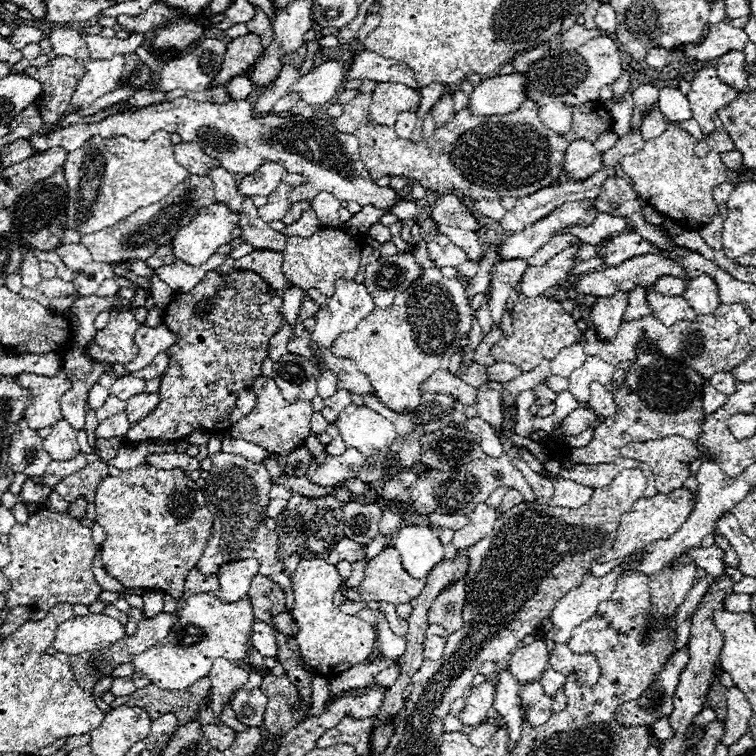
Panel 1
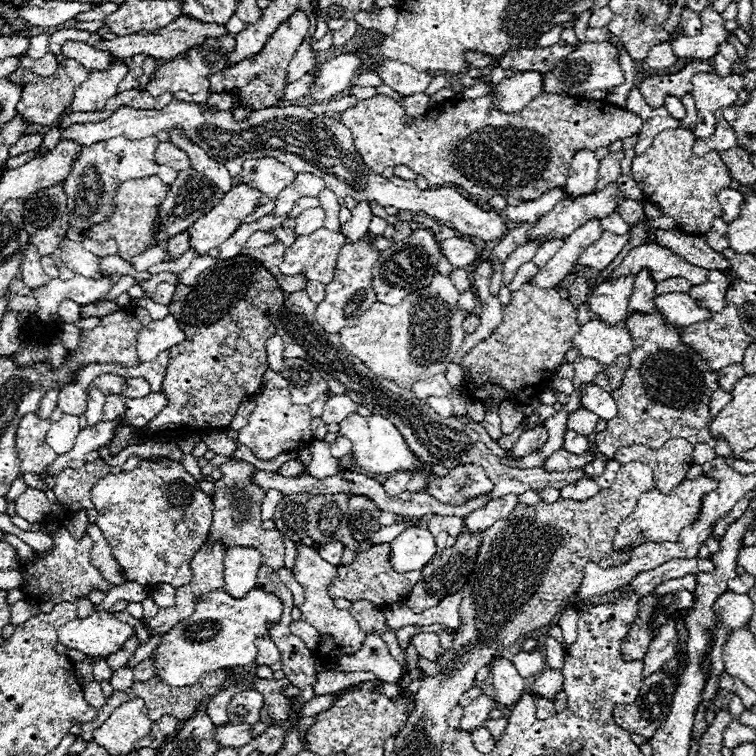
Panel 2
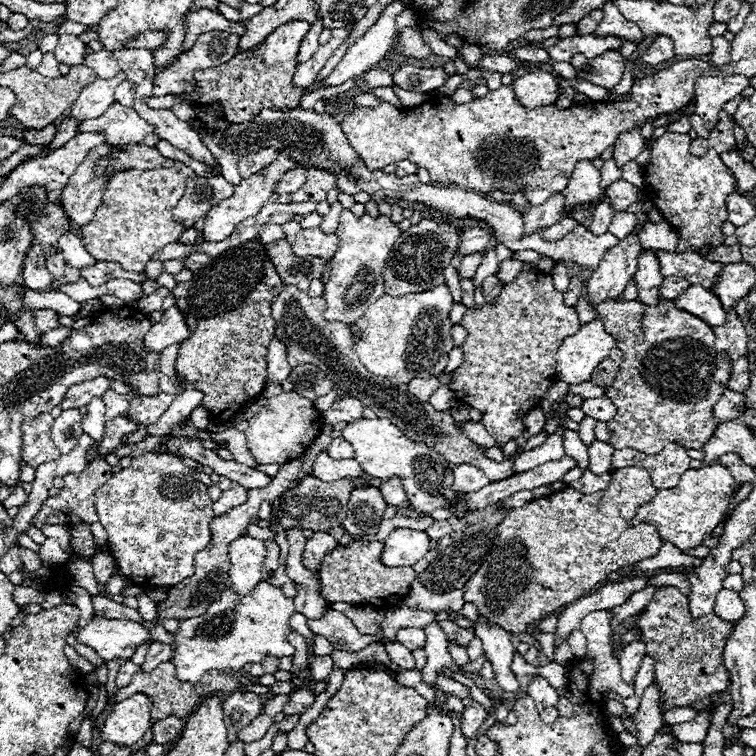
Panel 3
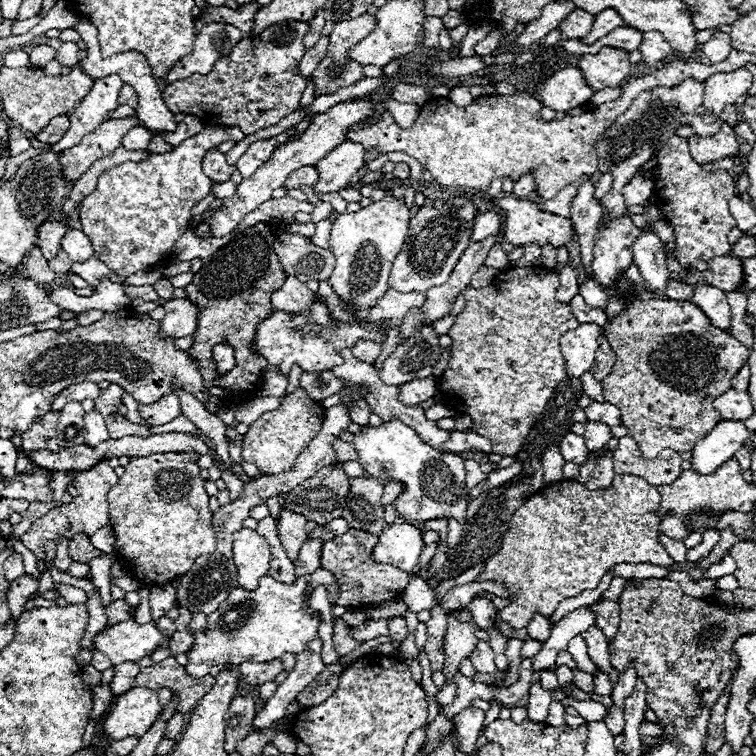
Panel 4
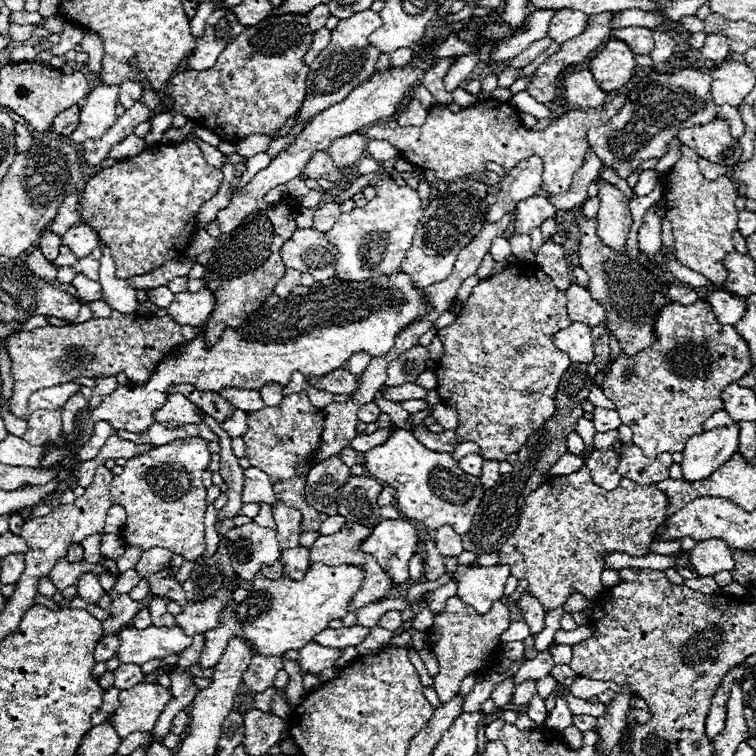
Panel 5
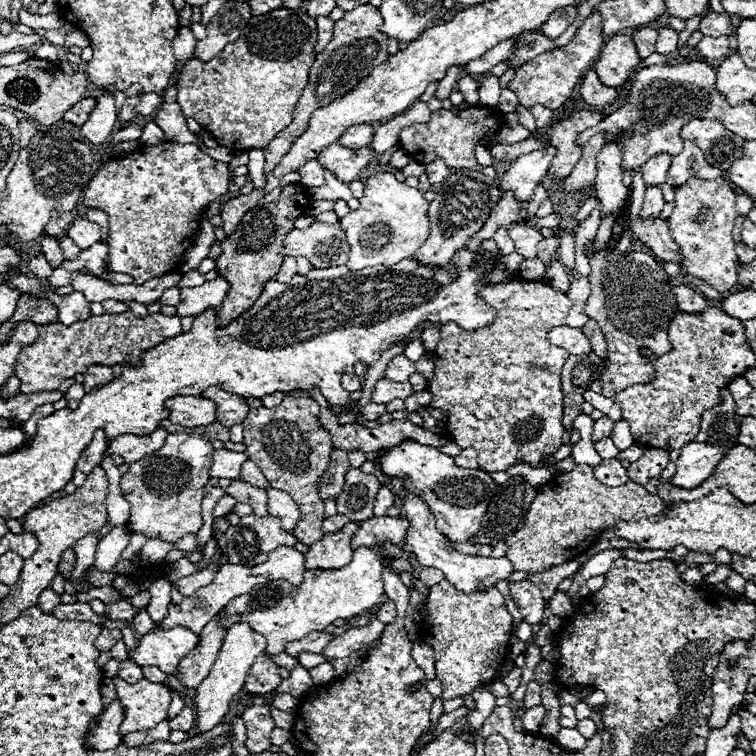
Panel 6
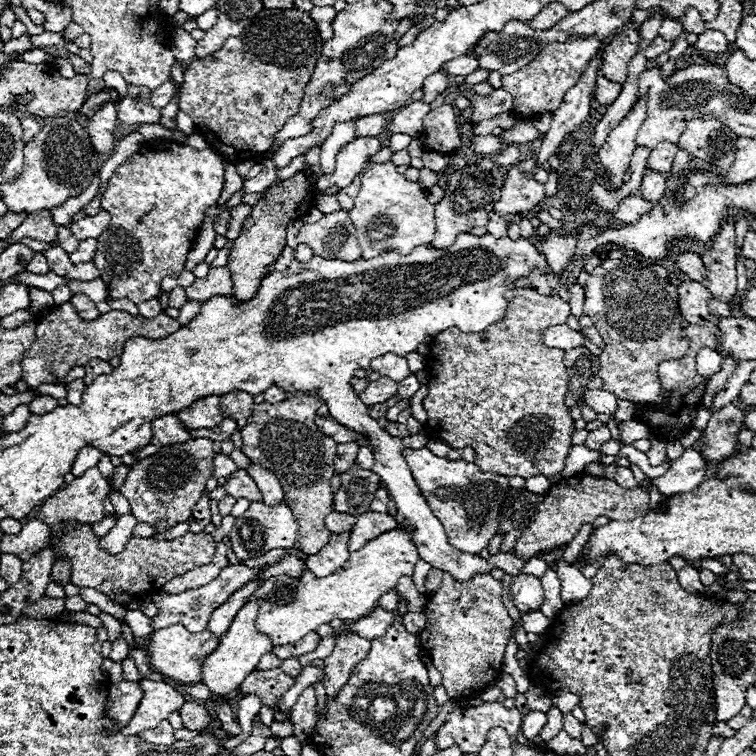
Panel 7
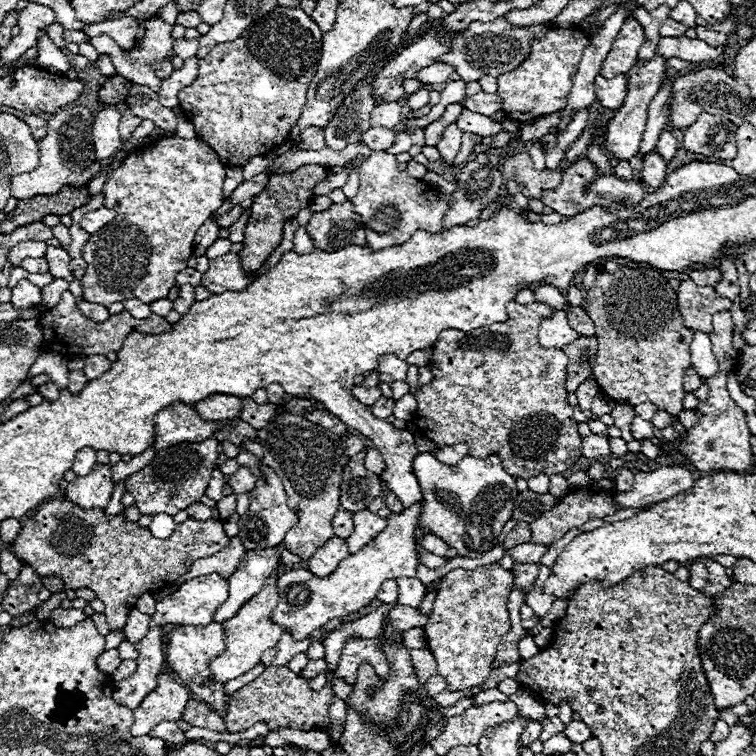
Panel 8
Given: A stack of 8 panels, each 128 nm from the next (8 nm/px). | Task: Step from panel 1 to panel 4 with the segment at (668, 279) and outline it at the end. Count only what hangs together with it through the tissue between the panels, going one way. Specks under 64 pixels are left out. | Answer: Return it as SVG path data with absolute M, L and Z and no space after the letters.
M670 280L668 282L668 288L666 288L666 296L670 298L670 300L688 300L688 298L692 298L692 294L694 294L694 286L690 286L690 284L682 284L682 282L676 282L676 280Z

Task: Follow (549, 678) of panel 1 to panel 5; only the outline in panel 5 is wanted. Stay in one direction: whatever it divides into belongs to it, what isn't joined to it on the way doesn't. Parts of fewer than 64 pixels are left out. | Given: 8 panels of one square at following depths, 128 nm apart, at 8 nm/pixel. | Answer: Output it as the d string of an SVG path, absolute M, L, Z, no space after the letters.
M536 694L536 698L532 698L532 702L530 702L528 708L526 708L526 714L530 716L532 722L536 722L536 724L544 724L544 720L546 720L546 716L548 716L544 698Z

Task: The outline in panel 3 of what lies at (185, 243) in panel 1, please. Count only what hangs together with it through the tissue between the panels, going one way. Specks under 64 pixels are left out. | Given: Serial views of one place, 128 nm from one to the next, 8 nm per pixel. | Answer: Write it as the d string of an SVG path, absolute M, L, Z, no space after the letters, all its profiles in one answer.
M282 152L282 154L276 156L276 160L274 160L266 170L262 170L260 174L252 174L252 178L246 178L246 180L242 180L238 186L234 186L232 196L226 198L224 202L220 202L218 206L214 206L214 208L206 214L206 220L204 220L204 226L202 226L202 236L204 236L204 240L208 240L208 242L226 240L226 238L236 230L236 224L238 224L238 222L242 222L242 220L246 220L246 218L250 218L250 216L256 216L256 214L260 212L260 208L262 208L264 204L268 204L268 200L270 200L270 196L274 194L274 186L276 186L276 182L280 180L280 176L282 176L284 172L292 170L292 168L296 168L296 162L292 162L292 160L286 156L286 152Z

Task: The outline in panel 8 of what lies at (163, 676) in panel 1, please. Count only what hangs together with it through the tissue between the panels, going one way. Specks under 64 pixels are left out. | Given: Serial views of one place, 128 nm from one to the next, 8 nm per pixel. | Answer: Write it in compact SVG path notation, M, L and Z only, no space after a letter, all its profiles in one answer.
M414 504L412 508L396 516L390 516L386 530L382 530L360 552L344 558L344 562L340 562L338 568L326 578L316 578L308 570L290 570L278 576L276 578L278 604L276 610L270 614L270 620L282 626L294 640L304 640L308 634L322 628L328 620L344 618L368 606L388 578L402 578L402 576L414 578L418 566L414 530L420 512L422 504Z

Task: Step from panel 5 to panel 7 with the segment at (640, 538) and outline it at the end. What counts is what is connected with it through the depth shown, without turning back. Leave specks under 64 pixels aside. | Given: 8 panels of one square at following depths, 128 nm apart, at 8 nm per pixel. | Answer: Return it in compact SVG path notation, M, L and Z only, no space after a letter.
M576 474L562 478L548 488L544 500L538 504L534 522L530 522L526 530L522 530L512 552L524 560L530 560L532 556L550 552L560 546L568 546L578 534L578 530L586 522L594 522L598 516L608 516L610 520L634 520L650 512L648 504L650 496L642 488L620 488L616 482L592 474Z

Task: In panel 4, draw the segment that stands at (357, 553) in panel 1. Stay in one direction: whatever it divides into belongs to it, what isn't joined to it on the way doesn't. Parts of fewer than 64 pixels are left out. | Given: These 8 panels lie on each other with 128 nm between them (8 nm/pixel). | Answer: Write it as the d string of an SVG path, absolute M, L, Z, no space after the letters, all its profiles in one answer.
M308 538L300 550L298 560L294 562L296 566L296 576L304 576L304 574L312 574L320 568L320 550L322 550L324 540L320 538Z

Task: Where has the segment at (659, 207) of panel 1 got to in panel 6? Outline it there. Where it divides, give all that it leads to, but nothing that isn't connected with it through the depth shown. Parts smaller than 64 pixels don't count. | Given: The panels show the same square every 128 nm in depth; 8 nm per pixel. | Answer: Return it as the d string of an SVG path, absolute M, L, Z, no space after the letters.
M692 176L686 184L676 186L674 192L676 200L674 200L674 212L668 218L668 228L684 258L680 266L688 274L714 286L722 296L728 296L738 284L736 278L738 256L734 252L734 240L732 240L732 228L736 220L736 206L734 206L736 194L732 186L722 178L702 180Z

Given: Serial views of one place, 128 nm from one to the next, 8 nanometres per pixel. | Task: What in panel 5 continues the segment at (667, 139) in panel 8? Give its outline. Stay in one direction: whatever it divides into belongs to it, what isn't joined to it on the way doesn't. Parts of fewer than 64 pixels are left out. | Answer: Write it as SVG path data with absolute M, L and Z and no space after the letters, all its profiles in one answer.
M644 170L644 172L640 174L638 184L636 184L632 190L634 190L636 196L646 196L646 194L650 194L650 192L654 190L656 184L658 184L658 178L656 178L654 170Z

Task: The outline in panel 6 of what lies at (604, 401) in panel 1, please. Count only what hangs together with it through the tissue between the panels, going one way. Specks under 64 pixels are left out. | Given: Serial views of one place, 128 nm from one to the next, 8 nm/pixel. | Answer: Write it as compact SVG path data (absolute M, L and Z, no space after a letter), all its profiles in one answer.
M602 416L594 422L594 432L592 432L592 438L594 442L596 440L602 440L602 438L608 438L612 434L612 428L614 428L614 422L608 418L608 416Z

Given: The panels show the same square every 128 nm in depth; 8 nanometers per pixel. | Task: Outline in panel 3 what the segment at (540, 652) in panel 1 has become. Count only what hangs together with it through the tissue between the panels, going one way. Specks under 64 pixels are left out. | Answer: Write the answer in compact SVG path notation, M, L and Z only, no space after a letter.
M514 654L514 662L512 662L512 672L516 676L524 676L524 674L534 674L536 672L536 666L528 664L520 654Z

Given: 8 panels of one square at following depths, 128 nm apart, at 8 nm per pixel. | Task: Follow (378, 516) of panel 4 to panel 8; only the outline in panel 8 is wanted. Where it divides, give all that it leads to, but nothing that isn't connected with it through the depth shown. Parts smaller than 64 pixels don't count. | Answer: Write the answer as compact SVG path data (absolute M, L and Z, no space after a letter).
M364 452L348 460L340 480L340 506L342 510L364 510L376 496L384 492L380 476L364 468Z

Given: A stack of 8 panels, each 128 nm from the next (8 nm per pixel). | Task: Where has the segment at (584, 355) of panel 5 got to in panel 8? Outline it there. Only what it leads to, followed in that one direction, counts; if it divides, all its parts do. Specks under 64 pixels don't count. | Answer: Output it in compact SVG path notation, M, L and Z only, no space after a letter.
M564 310L556 312L552 318L542 320L540 330L538 330L538 342L544 348L562 348L562 346L568 346L568 342L576 340L578 336L580 334L574 328L570 328Z

